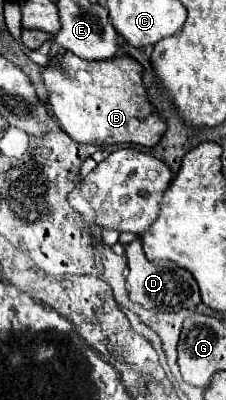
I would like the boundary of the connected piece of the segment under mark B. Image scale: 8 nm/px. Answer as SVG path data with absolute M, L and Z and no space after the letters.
M65 51L63 55L49 57L47 67L41 69L41 79L47 89L45 105L61 129L77 143L135 143L155 147L167 125L157 117L147 101L141 73L141 65L129 55L87 61Z

